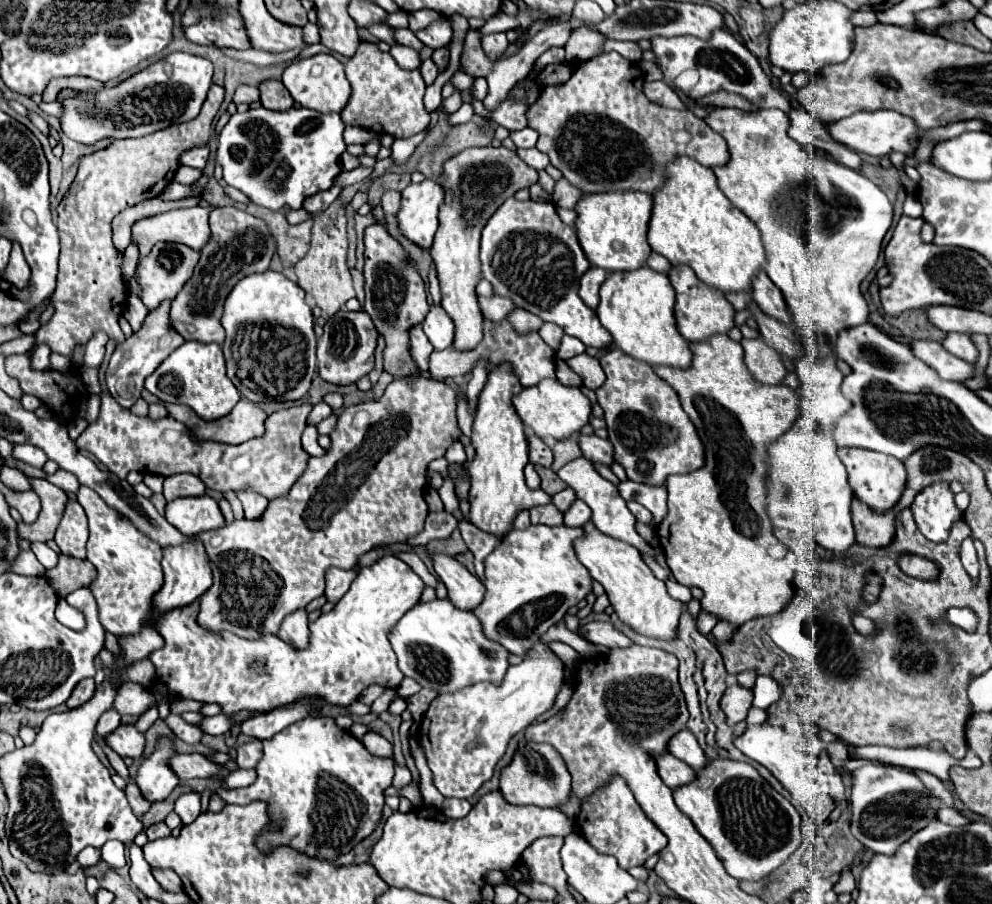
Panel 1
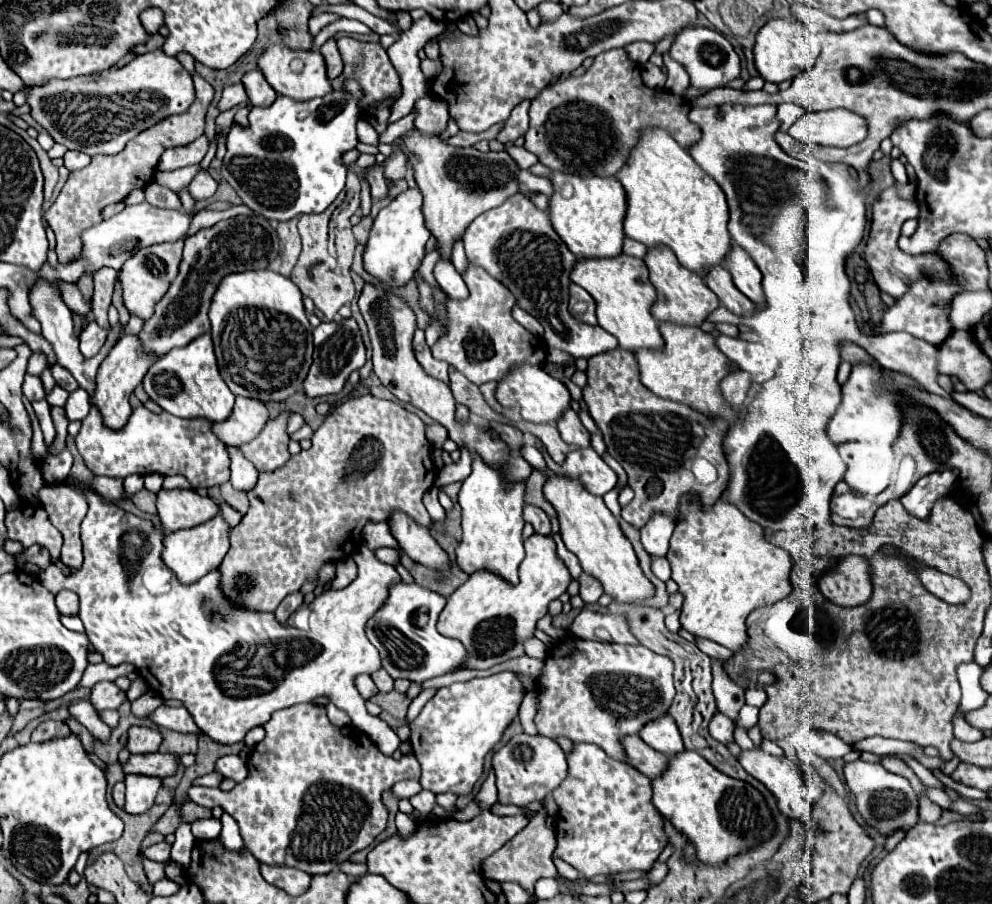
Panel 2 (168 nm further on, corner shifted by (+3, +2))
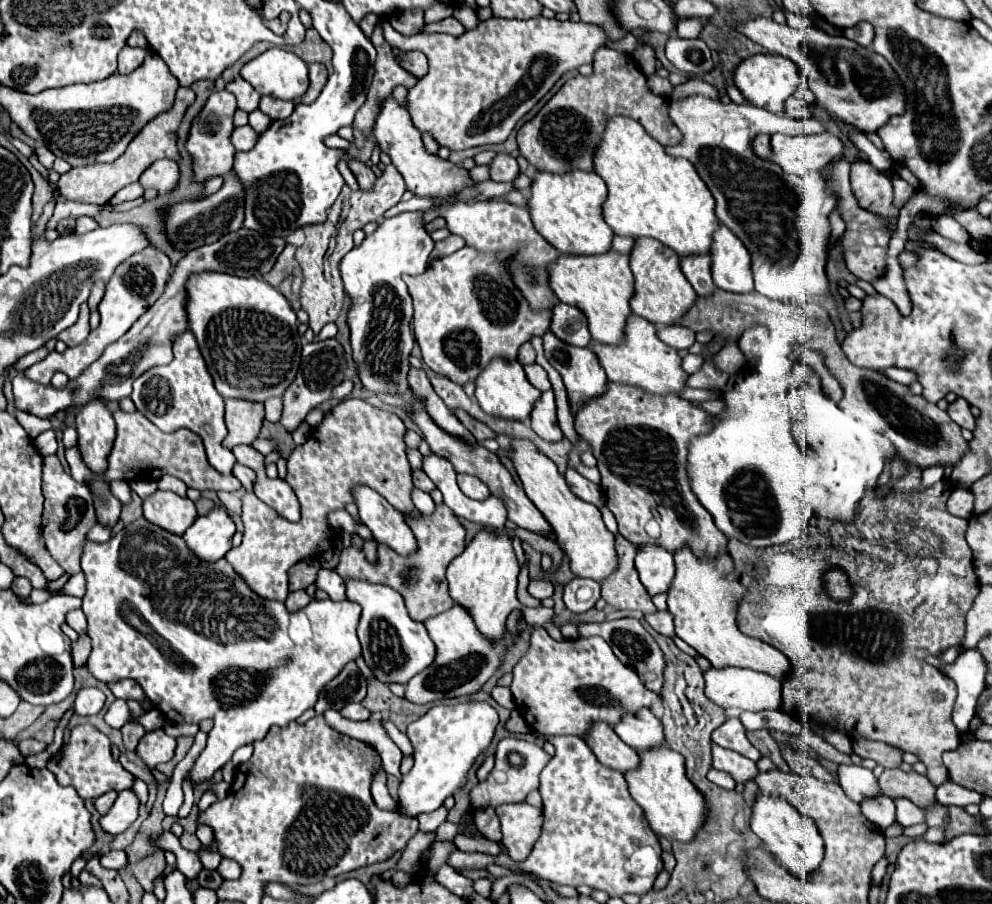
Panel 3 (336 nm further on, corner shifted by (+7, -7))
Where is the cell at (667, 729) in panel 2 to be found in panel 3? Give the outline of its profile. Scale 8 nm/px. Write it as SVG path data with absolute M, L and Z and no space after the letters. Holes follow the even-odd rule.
M639 710L639 714L623 714L623 718L613 726L615 734L635 750L649 750L665 744L661 720L651 714L651 710Z

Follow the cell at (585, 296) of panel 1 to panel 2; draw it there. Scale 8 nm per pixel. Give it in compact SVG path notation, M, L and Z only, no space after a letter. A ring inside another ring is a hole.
M571 285L569 287L571 289L571 299L569 299L569 309L571 309L571 313L577 317L577 319L581 319L581 321L585 321L585 323L589 323L589 325L597 325L597 319L595 319L595 301L593 301L593 297L583 289L583 287L579 287L579 285Z

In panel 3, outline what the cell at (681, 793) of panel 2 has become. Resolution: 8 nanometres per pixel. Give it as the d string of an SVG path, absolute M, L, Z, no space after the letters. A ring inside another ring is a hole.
M657 746L651 750L639 752L639 766L625 772L625 780L633 800L645 810L645 818L655 834L661 834L669 840L689 842L705 820L705 798L685 776L685 760L679 752L669 750L667 746Z

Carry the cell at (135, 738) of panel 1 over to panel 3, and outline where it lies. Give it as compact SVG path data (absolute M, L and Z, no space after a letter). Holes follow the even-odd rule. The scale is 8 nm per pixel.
M161 728L159 730L153 730L153 732L147 732L139 746L137 746L137 754L139 758L151 768L155 770L157 764L161 762L169 762L173 758L173 752L175 752L175 746L177 746L177 740L167 736Z

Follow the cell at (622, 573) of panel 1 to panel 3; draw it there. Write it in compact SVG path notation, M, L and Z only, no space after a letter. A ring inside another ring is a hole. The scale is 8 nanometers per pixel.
M513 438L509 460L513 462L515 474L523 482L529 500L541 510L541 514L553 526L559 546L571 560L573 574L583 578L593 578L597 582L605 580L615 570L617 558L615 558L613 534L605 528L599 508L577 498L567 486L567 480L557 472L557 466L545 454L541 454L533 442L523 438Z

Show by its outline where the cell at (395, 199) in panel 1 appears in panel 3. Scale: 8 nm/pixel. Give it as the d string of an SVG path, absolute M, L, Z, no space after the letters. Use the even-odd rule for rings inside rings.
M347 158L347 164L349 164L351 172L355 174L355 178L357 178L359 186L361 186L363 190L371 190L373 182L377 180L377 178L375 178L375 174L371 172L371 168L369 168L367 164L363 164L363 162L359 162L359 160L355 160L355 158Z

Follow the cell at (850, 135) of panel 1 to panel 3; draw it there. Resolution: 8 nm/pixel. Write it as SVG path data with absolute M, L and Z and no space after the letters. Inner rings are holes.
M782 132L771 136L771 156L769 162L781 166L787 174L805 176L817 172L823 166L831 164L835 158L843 156L843 144L831 132L815 136L794 136L813 134L813 132ZM792 135L792 136L785 136Z

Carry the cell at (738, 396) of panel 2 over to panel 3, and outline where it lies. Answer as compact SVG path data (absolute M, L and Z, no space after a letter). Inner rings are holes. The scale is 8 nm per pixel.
M611 382L603 398L595 398L575 416L577 434L589 442L597 458L601 488L607 498L605 506L613 512L619 534L633 546L657 544L671 554L687 546L699 558L727 554L727 536L717 530L711 514L691 492L685 472L689 440L697 434L707 434L717 424L717 418L711 422L709 416L705 410L699 410L675 394L651 398L651 394L643 394L637 386ZM651 518L657 520L661 528L657 540L645 532Z

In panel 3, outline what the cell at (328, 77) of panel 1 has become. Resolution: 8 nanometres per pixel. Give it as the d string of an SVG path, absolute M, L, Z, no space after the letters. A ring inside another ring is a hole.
M271 48L241 68L241 76L259 92L281 100L295 100L309 86L307 64L293 52Z

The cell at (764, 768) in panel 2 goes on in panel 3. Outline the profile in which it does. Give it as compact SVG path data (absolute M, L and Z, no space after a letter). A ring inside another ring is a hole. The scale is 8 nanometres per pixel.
M757 796L755 804L753 804L751 830L765 844L763 850L767 850L779 866L787 868L791 874L795 874L799 878L807 878L807 874L813 874L823 862L823 854L825 854L823 838L815 830L813 822L807 820L805 816L801 816L799 810L795 810L795 806L791 806L789 802L785 802L781 798Z

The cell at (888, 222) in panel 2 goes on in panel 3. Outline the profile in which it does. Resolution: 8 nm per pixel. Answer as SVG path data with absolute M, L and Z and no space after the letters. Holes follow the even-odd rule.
M845 158L833 162L831 166L825 166L821 170L821 180L825 182L825 190L835 196L837 200L837 210L841 214L841 218L847 224L845 234L841 236L841 246L843 246L843 258L847 268L851 270L851 274L855 274L861 280L873 282L875 278L879 278L885 270L885 258L887 258L887 246L889 246L889 230L883 226L883 218L877 214L871 214L867 210L863 210L861 206L857 206L857 200L851 192L849 186L849 162Z

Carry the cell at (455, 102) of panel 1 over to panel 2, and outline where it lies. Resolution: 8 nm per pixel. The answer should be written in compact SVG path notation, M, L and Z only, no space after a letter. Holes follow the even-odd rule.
M430 93L415 103L417 119L415 127L421 133L437 133L445 131L449 121L449 105Z

